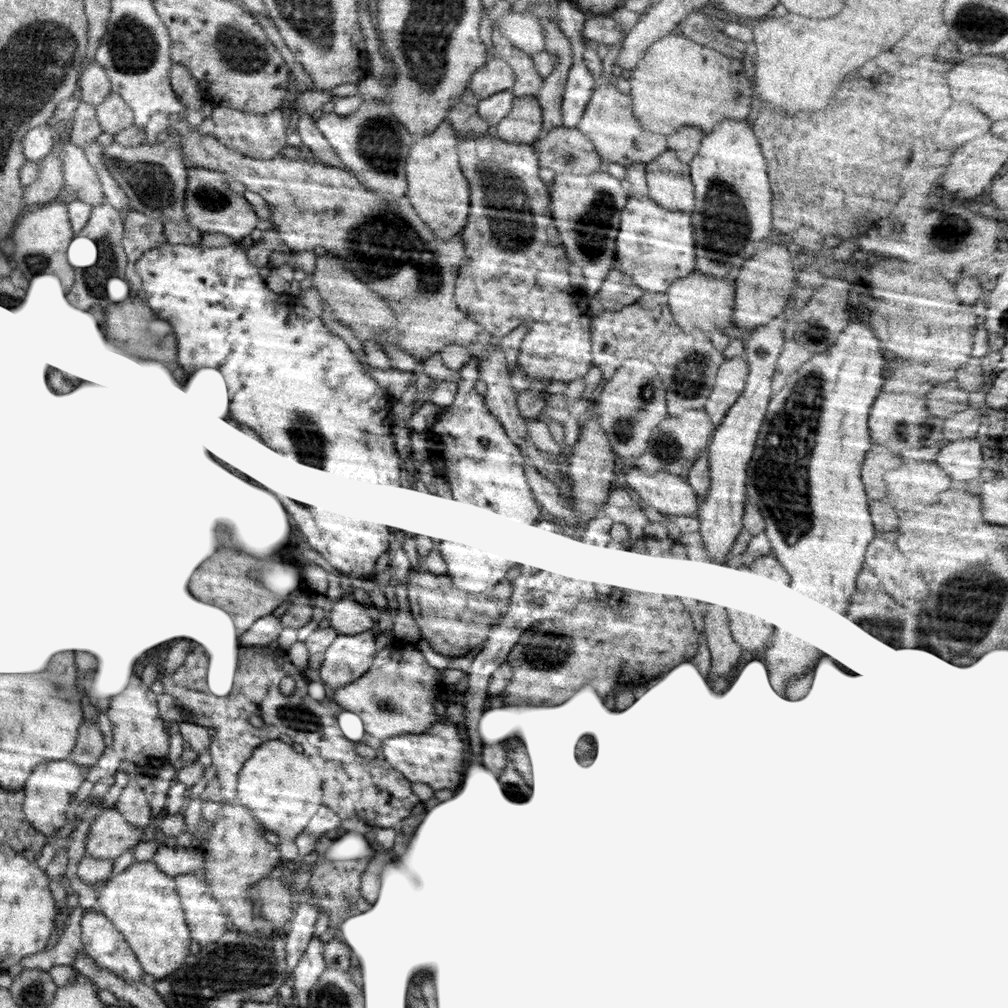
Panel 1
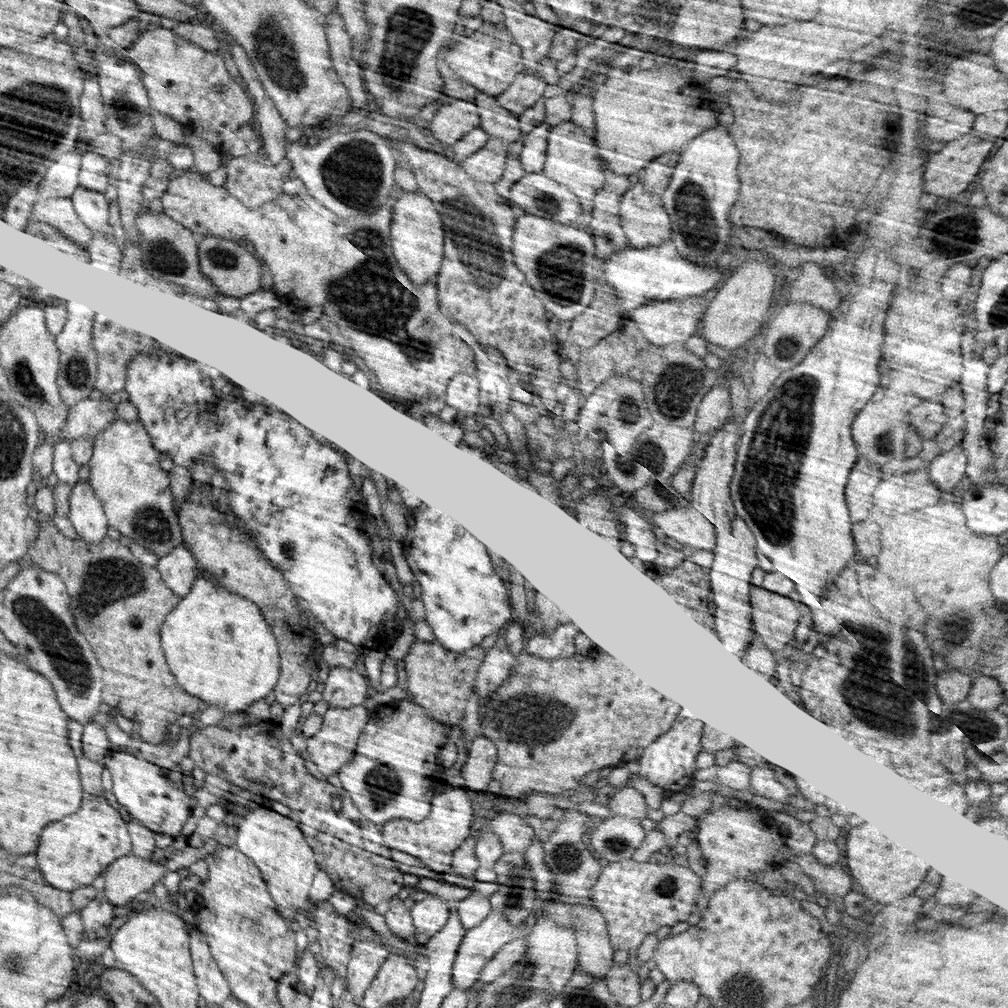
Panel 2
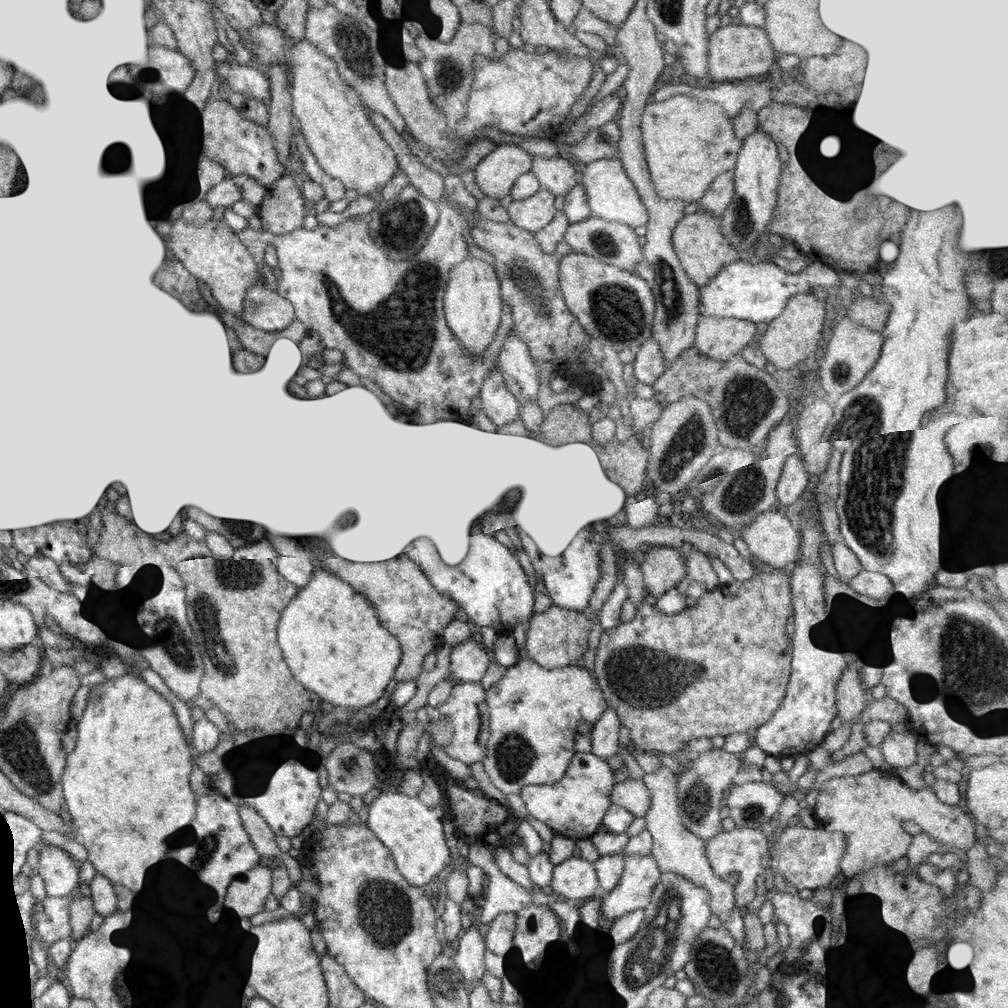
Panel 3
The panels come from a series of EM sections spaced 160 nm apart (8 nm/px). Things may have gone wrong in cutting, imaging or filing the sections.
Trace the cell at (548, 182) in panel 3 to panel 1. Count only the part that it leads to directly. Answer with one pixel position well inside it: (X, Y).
(527, 82)

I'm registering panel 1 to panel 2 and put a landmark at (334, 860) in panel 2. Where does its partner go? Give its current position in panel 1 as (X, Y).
(339, 782)

